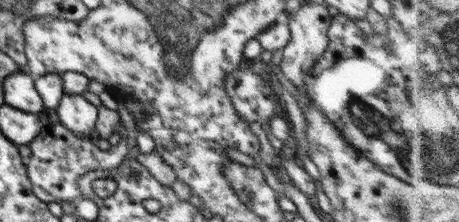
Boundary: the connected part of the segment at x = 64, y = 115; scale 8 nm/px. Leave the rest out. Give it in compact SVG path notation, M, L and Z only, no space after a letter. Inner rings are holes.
M81 94L64 95L55 109L60 124L73 135L91 135L97 121L97 107Z

